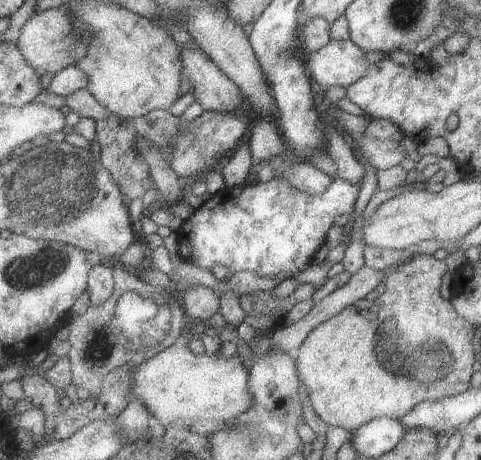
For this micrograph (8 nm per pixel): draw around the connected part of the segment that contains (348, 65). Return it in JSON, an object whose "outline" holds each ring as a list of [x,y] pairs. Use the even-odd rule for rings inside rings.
{"outline":[[[352,39],[331,40],[320,50],[306,52],[306,68],[317,89],[346,87],[358,82],[370,62]]]}

